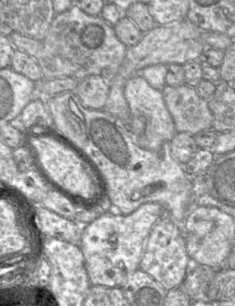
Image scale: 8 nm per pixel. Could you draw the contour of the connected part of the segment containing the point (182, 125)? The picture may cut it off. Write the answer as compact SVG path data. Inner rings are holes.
M186 84L177 87L165 85L161 91L176 132L187 132L194 136L212 129L213 115L208 102L198 95L196 88Z

